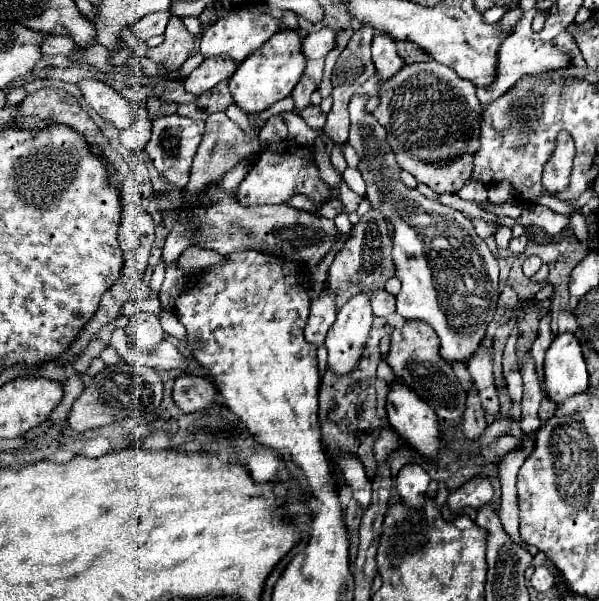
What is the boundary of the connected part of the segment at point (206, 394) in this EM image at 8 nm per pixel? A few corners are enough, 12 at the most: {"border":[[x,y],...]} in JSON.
{"border":[[182,373],[174,379],[174,403],[200,411],[218,399],[206,377]]}

